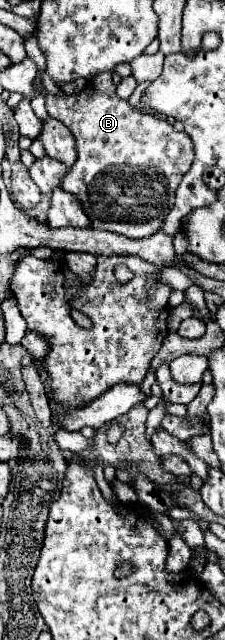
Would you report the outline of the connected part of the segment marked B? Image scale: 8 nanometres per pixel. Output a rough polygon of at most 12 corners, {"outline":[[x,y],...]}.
{"outline":[[110,72],[46,94],[92,228],[162,228],[194,144]]}

